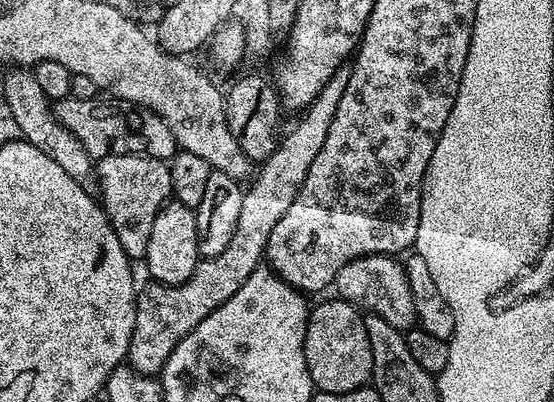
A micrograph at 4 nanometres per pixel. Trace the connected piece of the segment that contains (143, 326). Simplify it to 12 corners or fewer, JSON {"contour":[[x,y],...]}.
{"contour":[[350,68],[314,103],[244,189],[222,255],[186,283],[139,290],[126,358],[159,374],[181,339],[265,260],[326,143]]}

